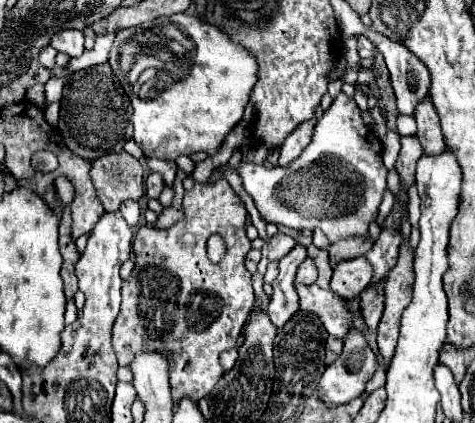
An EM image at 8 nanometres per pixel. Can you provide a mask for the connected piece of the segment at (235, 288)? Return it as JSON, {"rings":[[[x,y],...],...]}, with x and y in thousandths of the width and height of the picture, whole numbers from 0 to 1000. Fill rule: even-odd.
{"rings":[[[465,421],[444,440],[411,435],[402,449],[394,449],[385,463],[385,520],[368,525],[360,539],[331,544],[297,534],[284,553],[280,567],[284,634],[276,643],[276,657],[259,662],[255,676],[259,714],[255,714],[255,738],[238,766],[238,827],[255,861],[259,856],[272,861],[280,842],[297,832],[297,823],[314,823],[318,832],[326,827],[360,846],[356,908],[360,908],[360,941],[368,955],[377,955],[381,941],[402,941],[406,950],[419,950],[427,936],[436,936],[448,922],[448,913],[474,884],[474,875],[461,861],[461,837],[495,818],[524,752],[537,695],[528,676],[528,643],[516,634],[512,615],[528,582],[549,591],[562,570],[549,560],[524,567],[516,558],[516,525],[520,525],[520,496],[507,468],[491,454],[482,430]],[[444,553],[469,558],[478,582],[478,600],[461,624],[448,624],[436,610],[436,567]]]}

